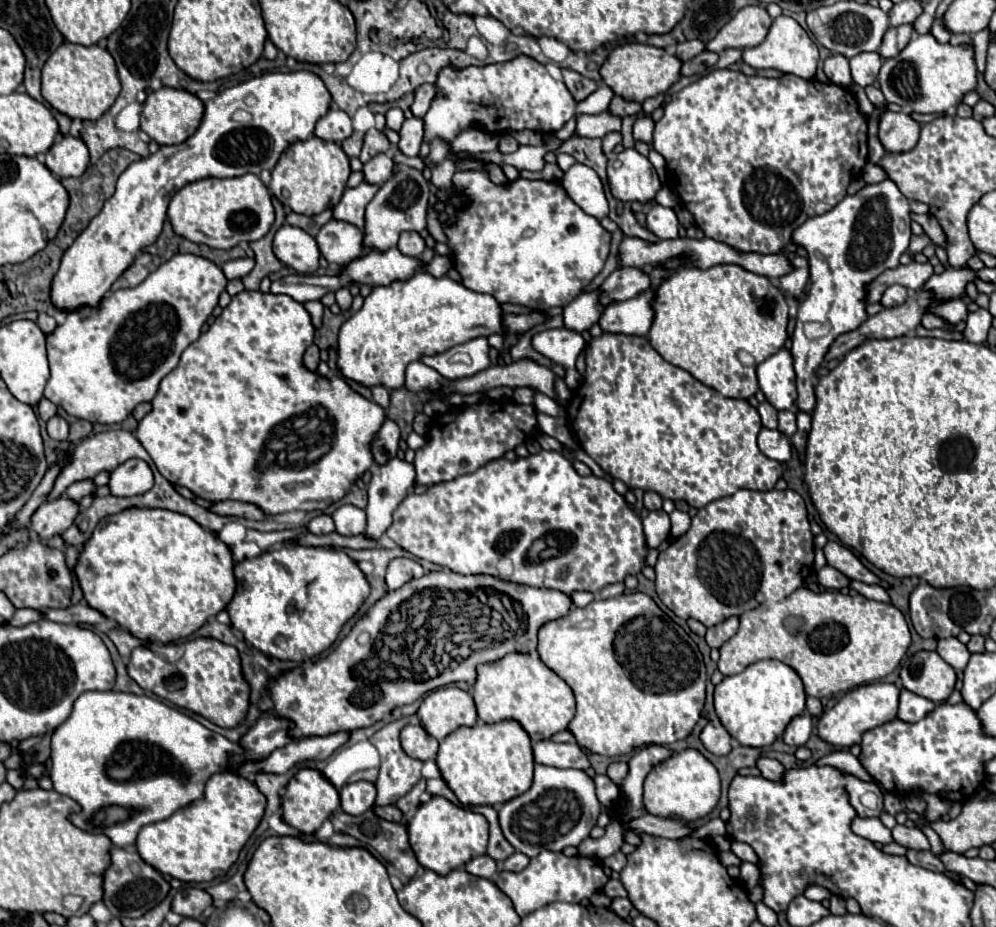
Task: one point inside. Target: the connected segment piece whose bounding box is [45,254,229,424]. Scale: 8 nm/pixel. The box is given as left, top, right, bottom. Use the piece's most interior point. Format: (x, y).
(104, 361)

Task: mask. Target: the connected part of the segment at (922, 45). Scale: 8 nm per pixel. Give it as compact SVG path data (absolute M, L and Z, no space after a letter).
M919 34L909 40L909 44L889 60L883 60L879 72L881 92L887 102L899 104L907 112L919 114L947 114L953 112L963 96L977 86L977 66L975 66L975 50L969 46L953 46L941 44L933 38L933 34Z

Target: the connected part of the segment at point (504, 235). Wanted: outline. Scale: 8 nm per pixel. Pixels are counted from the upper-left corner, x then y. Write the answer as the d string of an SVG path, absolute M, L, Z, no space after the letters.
M457 172L453 182L471 198L471 204L457 212L459 222L453 228L445 228L443 206L437 204L435 208L441 212L443 230L449 238L455 268L461 274L465 288L491 294L497 302L511 302L531 310L547 310L553 306L567 306L581 294L581 288L603 270L609 256L611 234L599 224L597 218L585 214L567 196L559 182L519 178L505 186L495 186L491 184L487 172Z

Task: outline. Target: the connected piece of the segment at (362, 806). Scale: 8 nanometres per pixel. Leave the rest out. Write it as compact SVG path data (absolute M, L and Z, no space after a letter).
M353 782L341 790L341 810L349 816L361 816L375 804L375 786L371 782Z

